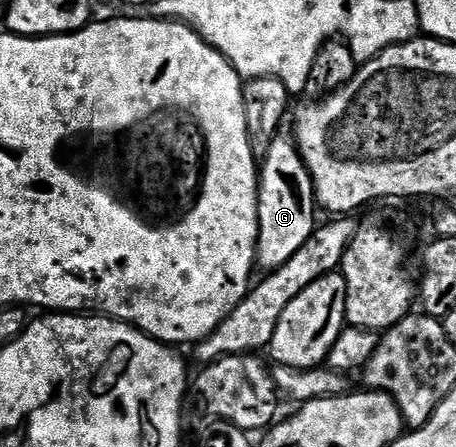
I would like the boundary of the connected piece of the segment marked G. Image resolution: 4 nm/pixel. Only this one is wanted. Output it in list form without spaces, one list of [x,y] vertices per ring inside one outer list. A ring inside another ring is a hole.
[[[290,134],[275,136],[259,167],[259,250],[257,263],[264,272],[277,270],[309,237],[317,226],[315,186],[299,152],[299,144]]]

